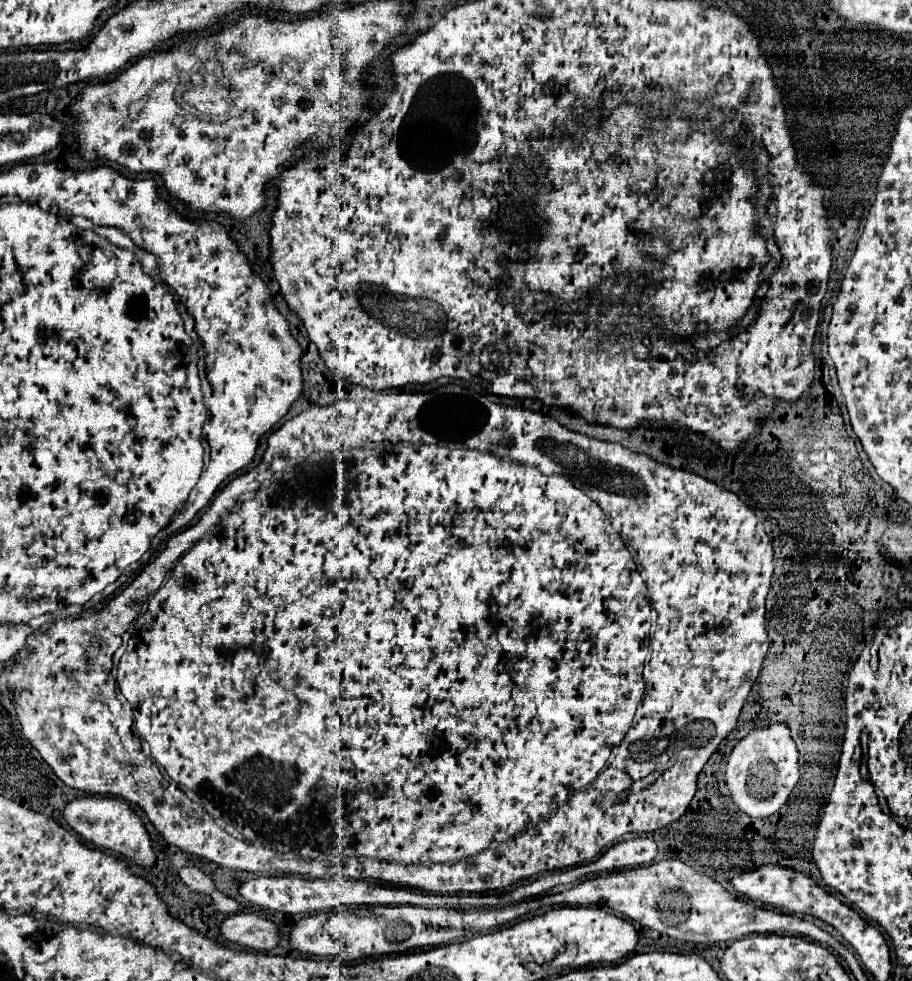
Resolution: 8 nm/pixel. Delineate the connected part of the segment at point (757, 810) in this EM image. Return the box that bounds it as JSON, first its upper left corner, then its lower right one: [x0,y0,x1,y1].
[725,724,799,818]

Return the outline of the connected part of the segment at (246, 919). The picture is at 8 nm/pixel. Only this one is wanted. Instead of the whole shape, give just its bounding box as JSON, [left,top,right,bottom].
[221,912,281,952]

